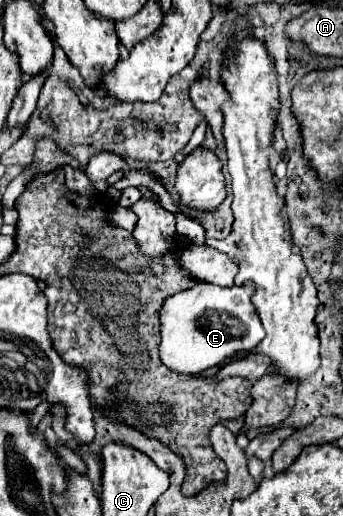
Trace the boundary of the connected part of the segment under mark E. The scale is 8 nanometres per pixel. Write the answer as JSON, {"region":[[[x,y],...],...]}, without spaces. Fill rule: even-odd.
{"region":[[[196,280],[196,284],[184,292],[176,292],[164,298],[160,306],[160,362],[180,374],[200,374],[206,368],[226,362],[238,350],[250,350],[264,338],[264,326],[256,316],[252,304],[254,284],[242,286],[218,286],[212,282]]]}

